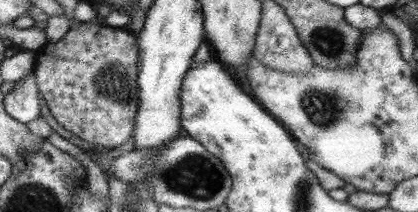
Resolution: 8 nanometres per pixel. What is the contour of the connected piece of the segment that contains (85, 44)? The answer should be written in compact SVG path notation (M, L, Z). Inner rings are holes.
M93 20L70 25L65 36L57 42L43 45L35 57L32 70L37 89L53 118L65 130L69 130L89 144L105 148L117 148L133 136L133 117L137 116L137 38L123 32L123 29L93 23Z

